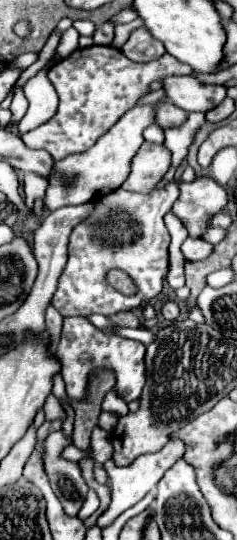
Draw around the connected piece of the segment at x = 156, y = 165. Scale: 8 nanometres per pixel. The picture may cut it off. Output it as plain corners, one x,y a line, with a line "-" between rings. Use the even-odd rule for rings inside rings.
145,142
131,162
131,174
123,184
129,192
151,192
167,174
171,154
165,146

